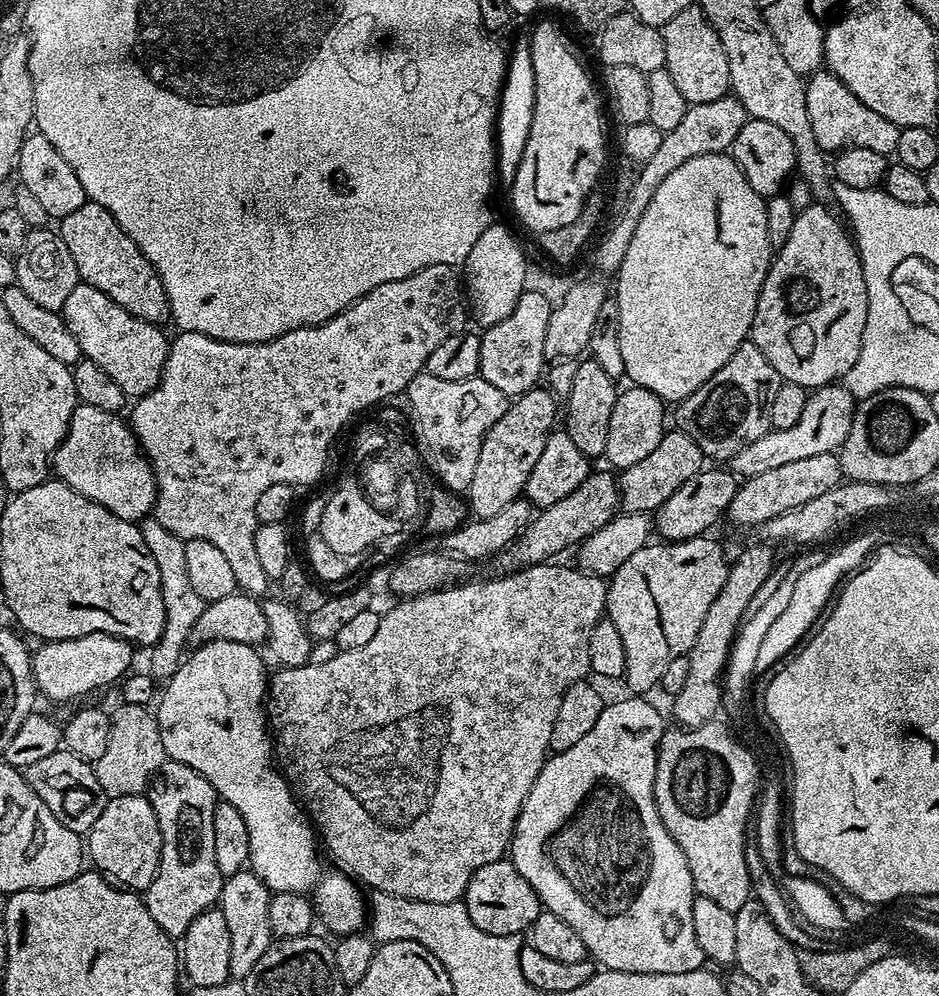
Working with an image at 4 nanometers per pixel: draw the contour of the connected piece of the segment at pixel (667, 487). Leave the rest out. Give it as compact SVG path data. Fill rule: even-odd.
M679 430L665 431L661 442L642 462L637 462L619 473L620 508L624 512L655 513L662 502L666 502L666 498L670 498L670 494L678 490L678 486L690 482L690 478L694 478L694 474L698 474L705 464L705 454L698 442L694 442L694 438Z

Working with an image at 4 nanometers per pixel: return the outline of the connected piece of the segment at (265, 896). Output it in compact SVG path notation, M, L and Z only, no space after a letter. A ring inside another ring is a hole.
M251 870L239 872L225 879L222 890L220 891L218 907L222 910L222 914L226 914L226 927L230 929L230 970L232 971L233 977L243 978L248 976L250 970L254 970L254 962L258 962L258 958L262 958L262 954L266 954L268 947L274 943L274 937L270 930L271 897L272 892L270 889Z

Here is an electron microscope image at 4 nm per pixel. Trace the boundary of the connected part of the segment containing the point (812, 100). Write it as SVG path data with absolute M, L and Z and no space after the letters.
M827 70L813 72L807 77L804 89L806 90L806 114L810 114L810 126L814 126L814 138L818 138L818 146L825 153L835 154L841 148L865 148L866 150L878 150L885 154L895 153L900 137L900 127L882 118L882 114L870 110L862 102L858 102L858 98L850 94L847 86L833 72Z

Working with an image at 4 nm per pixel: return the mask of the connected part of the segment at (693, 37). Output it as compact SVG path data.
M695 6L682 10L662 29L666 42L666 62L670 78L674 78L682 98L686 98L688 105L714 102L718 98L729 95L730 66L726 58L726 50L722 50L722 42L704 16L704 11Z

